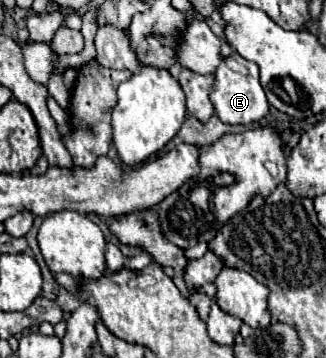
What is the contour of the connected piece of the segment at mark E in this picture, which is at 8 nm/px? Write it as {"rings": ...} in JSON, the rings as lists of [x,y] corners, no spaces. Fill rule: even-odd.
{"rings":[[[234,51],[230,57],[222,59],[218,69],[214,71],[214,77],[216,77],[216,85],[214,85],[212,101],[220,121],[230,125],[250,125],[268,115],[270,105],[268,105],[264,87],[260,85],[260,69],[256,63],[246,61]]]}

